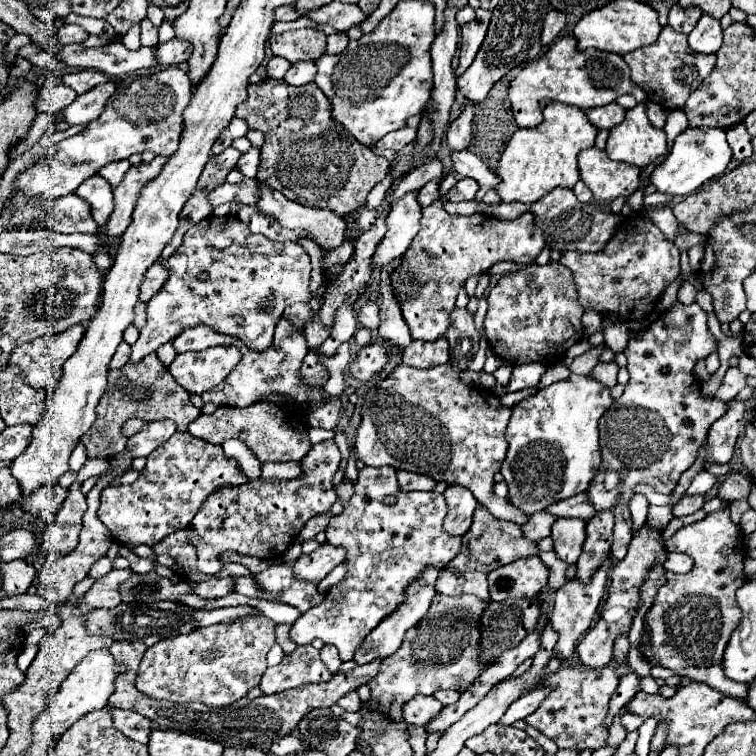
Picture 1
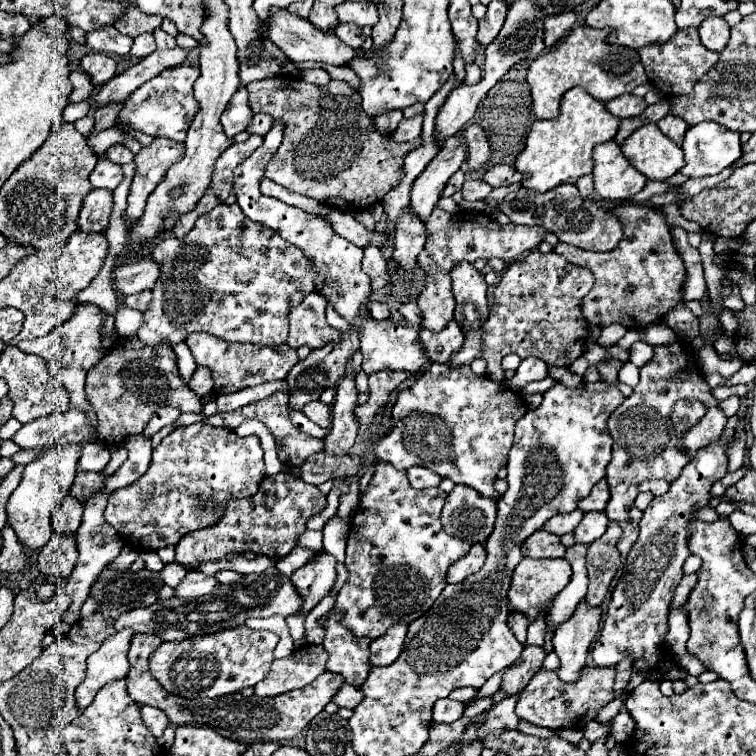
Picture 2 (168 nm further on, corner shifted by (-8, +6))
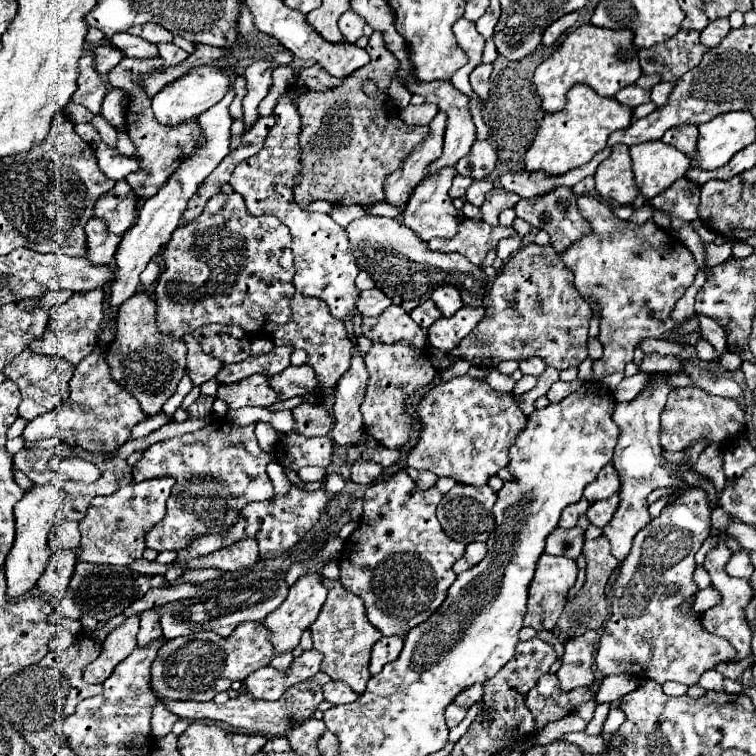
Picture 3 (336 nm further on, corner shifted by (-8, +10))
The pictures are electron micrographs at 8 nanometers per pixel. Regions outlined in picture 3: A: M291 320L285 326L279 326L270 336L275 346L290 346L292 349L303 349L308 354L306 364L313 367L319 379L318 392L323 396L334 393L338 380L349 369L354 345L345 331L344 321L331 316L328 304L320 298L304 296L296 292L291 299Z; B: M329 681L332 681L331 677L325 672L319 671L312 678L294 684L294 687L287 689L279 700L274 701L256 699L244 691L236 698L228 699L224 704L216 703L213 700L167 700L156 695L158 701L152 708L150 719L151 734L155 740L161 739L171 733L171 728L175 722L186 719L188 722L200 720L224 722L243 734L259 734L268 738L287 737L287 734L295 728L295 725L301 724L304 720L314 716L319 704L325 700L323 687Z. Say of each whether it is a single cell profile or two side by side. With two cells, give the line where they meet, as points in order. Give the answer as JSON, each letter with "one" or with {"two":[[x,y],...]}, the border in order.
{"A":"one","B":{"two":[[158,700],[168,709],[179,719]]}}

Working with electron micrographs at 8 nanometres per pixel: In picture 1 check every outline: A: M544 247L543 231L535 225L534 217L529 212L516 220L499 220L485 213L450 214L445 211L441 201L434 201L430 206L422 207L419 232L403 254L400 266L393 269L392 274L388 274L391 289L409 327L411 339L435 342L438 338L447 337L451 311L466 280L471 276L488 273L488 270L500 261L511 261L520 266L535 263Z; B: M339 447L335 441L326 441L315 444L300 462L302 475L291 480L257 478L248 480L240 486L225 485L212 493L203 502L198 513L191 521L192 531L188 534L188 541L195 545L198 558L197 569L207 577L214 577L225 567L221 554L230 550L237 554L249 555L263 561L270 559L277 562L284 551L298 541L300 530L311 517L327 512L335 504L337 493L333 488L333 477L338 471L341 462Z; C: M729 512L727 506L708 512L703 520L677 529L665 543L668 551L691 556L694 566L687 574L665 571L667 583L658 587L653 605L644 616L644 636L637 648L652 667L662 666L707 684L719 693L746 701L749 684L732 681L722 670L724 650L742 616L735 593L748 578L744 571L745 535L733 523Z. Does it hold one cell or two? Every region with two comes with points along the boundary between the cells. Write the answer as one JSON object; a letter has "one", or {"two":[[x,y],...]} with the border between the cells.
{"A":"one","B":"one","C":"one"}

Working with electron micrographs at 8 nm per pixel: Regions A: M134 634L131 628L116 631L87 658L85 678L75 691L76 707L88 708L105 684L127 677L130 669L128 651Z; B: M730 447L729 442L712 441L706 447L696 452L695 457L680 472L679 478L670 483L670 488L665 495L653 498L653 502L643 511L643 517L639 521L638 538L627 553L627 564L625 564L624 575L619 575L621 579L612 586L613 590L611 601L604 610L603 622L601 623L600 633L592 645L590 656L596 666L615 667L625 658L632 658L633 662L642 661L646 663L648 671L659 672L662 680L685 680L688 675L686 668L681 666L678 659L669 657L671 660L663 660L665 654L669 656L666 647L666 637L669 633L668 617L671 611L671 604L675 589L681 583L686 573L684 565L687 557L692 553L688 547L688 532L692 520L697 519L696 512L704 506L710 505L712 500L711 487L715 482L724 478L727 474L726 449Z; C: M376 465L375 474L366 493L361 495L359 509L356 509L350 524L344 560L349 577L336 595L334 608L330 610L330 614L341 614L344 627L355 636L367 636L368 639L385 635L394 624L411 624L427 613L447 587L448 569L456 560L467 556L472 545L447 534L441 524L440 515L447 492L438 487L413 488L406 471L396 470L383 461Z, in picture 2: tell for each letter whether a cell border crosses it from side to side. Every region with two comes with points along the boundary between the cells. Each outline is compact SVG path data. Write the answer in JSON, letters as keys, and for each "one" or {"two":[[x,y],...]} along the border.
{"A":"one","B":"one","C":"one"}

